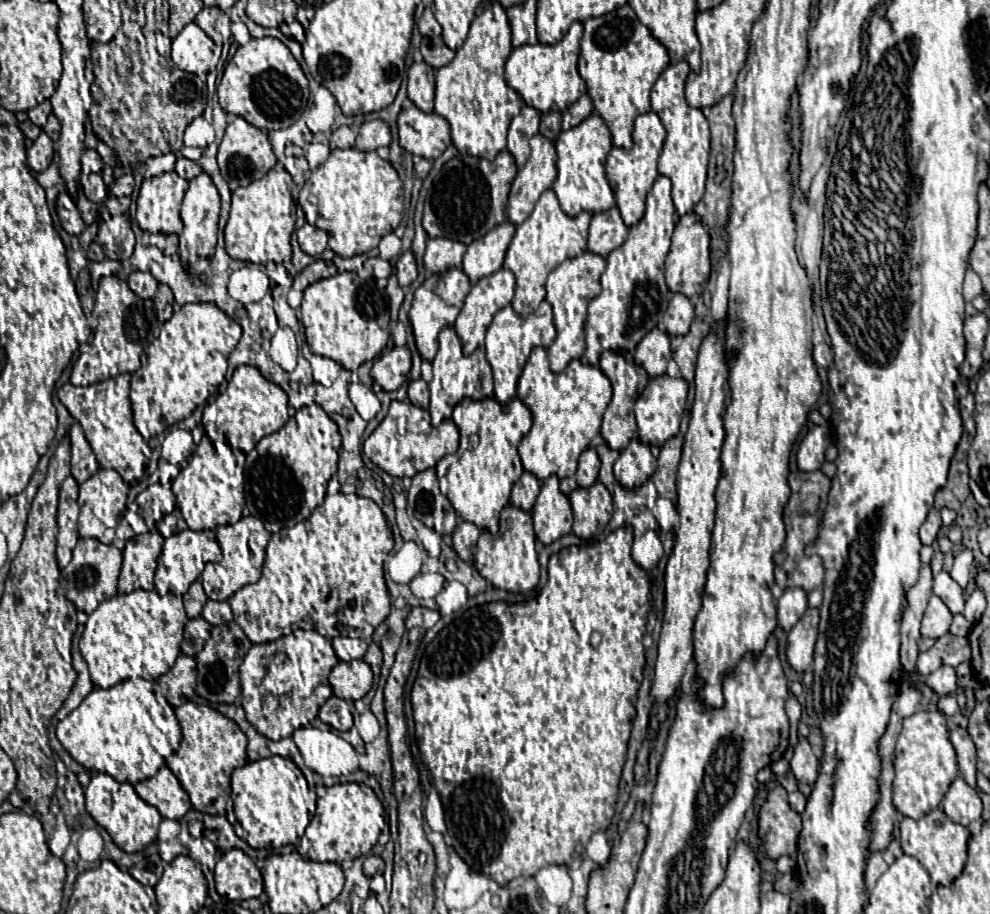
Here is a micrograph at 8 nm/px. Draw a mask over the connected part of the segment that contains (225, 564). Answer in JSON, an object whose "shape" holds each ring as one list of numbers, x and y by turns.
{"shape":[[244,516,235,525,221,525,215,531,217,541,223,551,223,559,219,563,207,563,205,571,201,573,201,583,209,599,213,601,227,601,235,595,241,587,255,583,264,564,265,549,271,534,265,529,263,521,257,517]]}

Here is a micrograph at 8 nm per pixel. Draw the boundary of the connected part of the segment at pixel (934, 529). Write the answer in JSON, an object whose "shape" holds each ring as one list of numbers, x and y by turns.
{"shape":[[931,509,927,515,927,521,923,523,919,535,921,535,921,543,923,545,933,545,933,541,937,539,937,533,941,529,941,515,937,509]]}

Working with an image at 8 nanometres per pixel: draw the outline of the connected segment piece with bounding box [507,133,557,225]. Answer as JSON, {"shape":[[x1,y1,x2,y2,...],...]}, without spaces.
{"shape":[[537,133,531,137,531,157,519,169,507,203,507,219,515,225,523,223,531,209,535,207,535,201,541,197,545,189,553,185,557,177,557,153,551,139]]}

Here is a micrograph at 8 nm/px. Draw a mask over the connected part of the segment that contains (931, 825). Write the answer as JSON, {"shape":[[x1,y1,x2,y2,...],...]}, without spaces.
{"shape":[[933,809,921,819,909,819,905,817,901,821,901,847,907,855,915,857,929,873,933,883,939,885,951,885,953,879,963,871,965,861,967,861,967,839,969,839,969,829,953,823,941,809]]}

